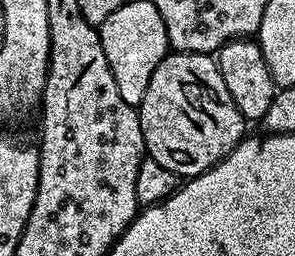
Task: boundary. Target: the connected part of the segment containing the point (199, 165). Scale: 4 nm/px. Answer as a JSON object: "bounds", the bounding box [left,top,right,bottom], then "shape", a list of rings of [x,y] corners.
{"bounds":[139,54,247,180],"shape":[[[166,54],[159,68],[151,72],[151,84],[147,84],[139,113],[146,155],[159,160],[181,180],[216,166],[247,134],[247,120],[235,108],[213,54]]]}

